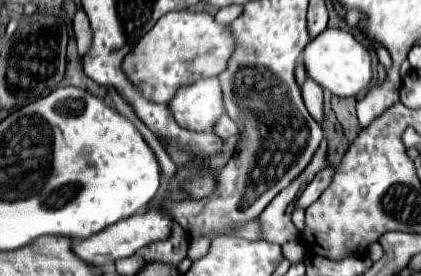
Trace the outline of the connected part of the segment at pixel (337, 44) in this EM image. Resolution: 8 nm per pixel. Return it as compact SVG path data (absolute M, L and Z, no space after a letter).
M325 29L319 37L315 37L305 47L303 57L305 57L305 67L309 77L337 97L355 97L359 91L369 89L375 81L371 49L349 31Z

